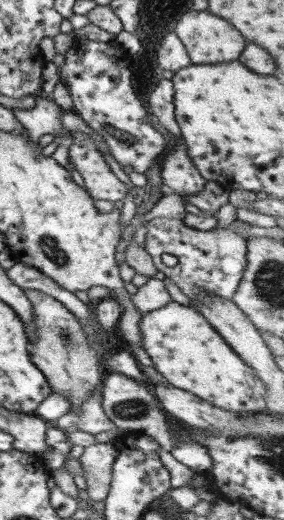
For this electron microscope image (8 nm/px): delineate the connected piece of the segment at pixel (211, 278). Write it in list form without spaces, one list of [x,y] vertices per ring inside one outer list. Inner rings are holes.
[[[164,217],[153,218],[143,226],[146,227],[143,246],[157,271],[169,278],[190,301],[201,294],[231,299],[246,264],[246,239],[239,233],[228,227],[199,231],[186,226],[181,220]],[[163,253],[174,255],[177,258],[176,265],[165,266],[161,262]]]

